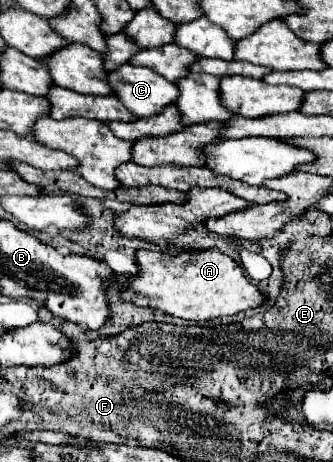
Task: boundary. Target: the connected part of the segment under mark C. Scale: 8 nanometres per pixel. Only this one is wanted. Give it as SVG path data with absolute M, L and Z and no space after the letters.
M120 65L108 73L112 93L138 117L152 117L176 101L176 85L146 67Z

